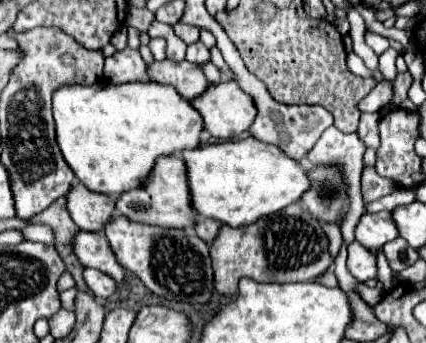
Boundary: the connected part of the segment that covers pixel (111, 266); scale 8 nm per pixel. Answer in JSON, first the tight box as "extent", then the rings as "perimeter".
{"extent":[73,232,127,284],"perimeter":[[[79,232],[73,240],[73,248],[75,254],[79,258],[79,262],[85,268],[95,268],[105,272],[107,276],[111,276],[117,284],[121,284],[127,276],[125,276],[125,268],[117,262],[111,246],[107,244],[105,234],[95,234],[95,232]]]}

